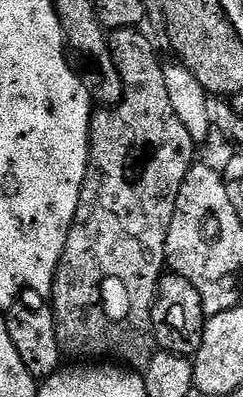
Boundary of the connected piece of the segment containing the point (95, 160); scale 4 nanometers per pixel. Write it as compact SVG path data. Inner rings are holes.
M116 29L110 34L109 40L115 66L123 80L123 98L119 100L118 105L99 107L91 114L91 158L87 161L87 174L85 175L85 183L81 187L79 206L75 212L69 235L65 239L63 254L55 272L55 282L51 288L49 305L55 311L59 348L66 356L68 353L71 359L98 359L103 363L114 363L136 371L146 371L157 351L151 311L155 308L159 283L165 273L169 223L173 219L173 211L177 203L177 195L181 191L181 183L185 183L185 175L190 171L191 166L196 164L195 149L197 149L197 143L191 138L189 131L185 131L185 123L181 123L181 119L177 119L177 111L173 111L173 103L169 103L169 94L165 87L165 75L163 74L164 62L159 61L158 55L155 54L154 43L139 29Z

